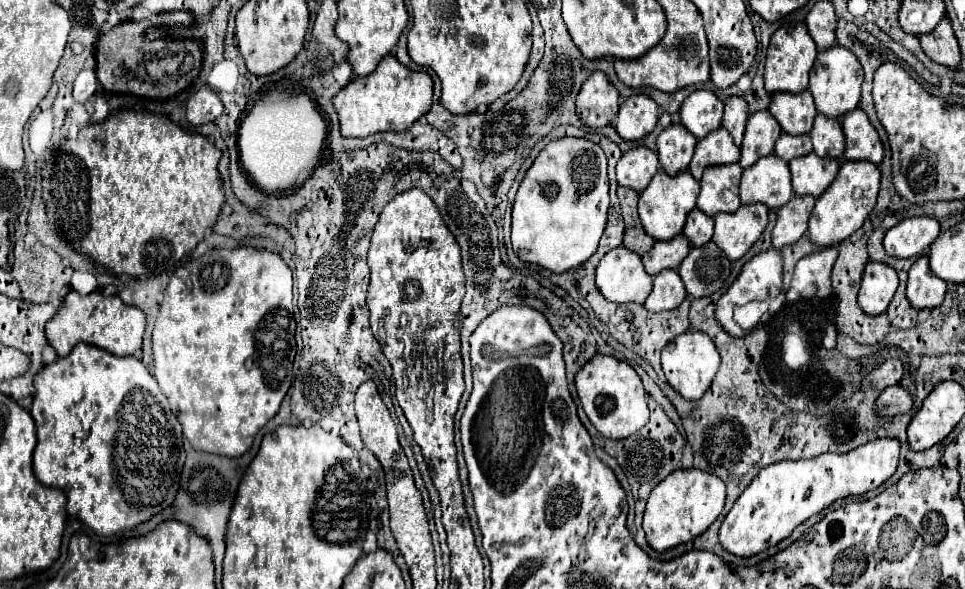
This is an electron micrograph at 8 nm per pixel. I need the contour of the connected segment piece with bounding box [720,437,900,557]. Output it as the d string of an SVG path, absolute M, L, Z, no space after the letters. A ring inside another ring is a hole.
M882 437L848 453L822 453L812 459L778 461L764 467L742 491L720 525L720 545L738 557L752 557L782 539L800 523L848 495L862 495L880 487L898 467L898 439Z

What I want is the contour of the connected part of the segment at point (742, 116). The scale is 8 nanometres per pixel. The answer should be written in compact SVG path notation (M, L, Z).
M728 97L724 103L724 117L722 127L728 129L734 137L734 143L740 147L744 137L744 127L748 121L748 103L744 97Z

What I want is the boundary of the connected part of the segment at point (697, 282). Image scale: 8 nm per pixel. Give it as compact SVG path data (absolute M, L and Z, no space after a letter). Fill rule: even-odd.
M710 241L704 247L692 247L678 267L686 293L692 297L708 297L718 291L730 275L730 261L720 247Z

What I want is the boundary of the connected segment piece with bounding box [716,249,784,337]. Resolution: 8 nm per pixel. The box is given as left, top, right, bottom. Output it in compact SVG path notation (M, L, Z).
M768 249L764 253L754 255L740 271L736 281L730 285L730 289L716 301L716 321L724 327L724 331L732 337L744 337L746 333L734 323L732 311L736 305L748 303L748 301L766 301L768 309L780 309L784 305L784 291L782 291L782 255L776 249Z

